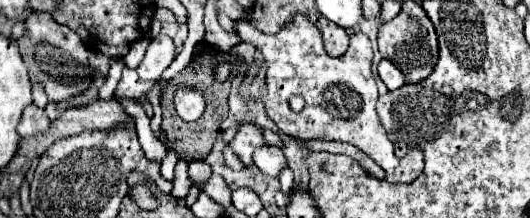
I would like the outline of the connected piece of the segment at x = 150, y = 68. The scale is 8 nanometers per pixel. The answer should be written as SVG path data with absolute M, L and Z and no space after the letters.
M160 33L158 37L154 37L150 41L150 47L136 71L138 71L140 79L156 81L168 69L168 65L172 61L174 61L174 43L168 35Z

